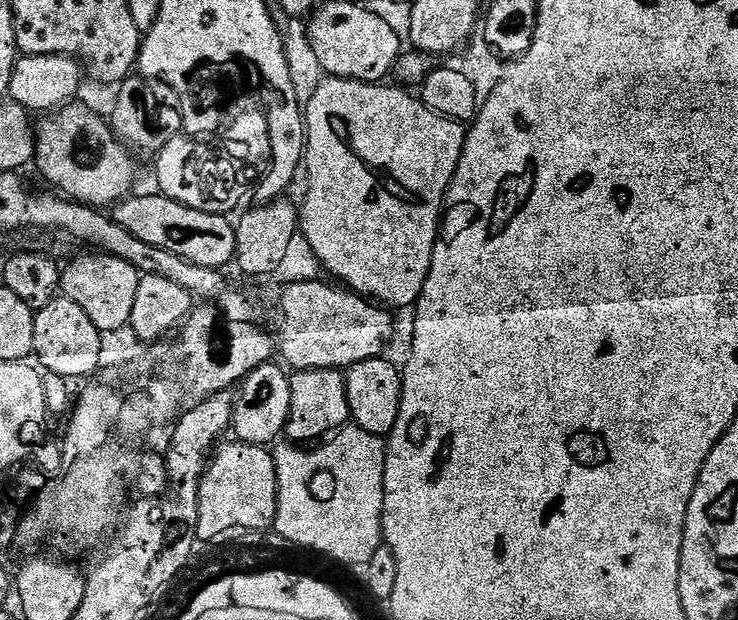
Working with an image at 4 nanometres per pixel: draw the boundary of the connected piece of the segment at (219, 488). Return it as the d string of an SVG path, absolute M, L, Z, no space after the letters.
M224 442L215 449L214 459L208 465L200 481L200 513L196 527L197 541L215 542L222 534L235 528L245 528L262 532L271 529L276 522L278 510L278 478L276 477L276 457L267 447L258 444L242 444Z

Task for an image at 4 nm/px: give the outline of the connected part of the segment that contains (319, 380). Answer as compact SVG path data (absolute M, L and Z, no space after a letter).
M302 368L290 376L290 414L286 436L292 442L320 442L345 427L350 420L345 373L338 368Z

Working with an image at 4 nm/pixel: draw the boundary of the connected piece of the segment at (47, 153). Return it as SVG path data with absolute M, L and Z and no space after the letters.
M73 102L57 111L55 114L48 114L43 117L44 120L39 121L38 124L38 147L36 150L36 155L34 157L35 167L40 167L40 172L53 184L53 189L59 190L65 197L71 198L73 200L78 200L82 204L91 204L93 206L112 206L117 202L123 200L133 191L132 183L136 180L136 164L132 159L134 159L133 153L129 151L125 145L121 144L120 137L116 135L112 130L111 123L107 119L104 120L100 116L95 116L88 108L79 108L79 103Z

